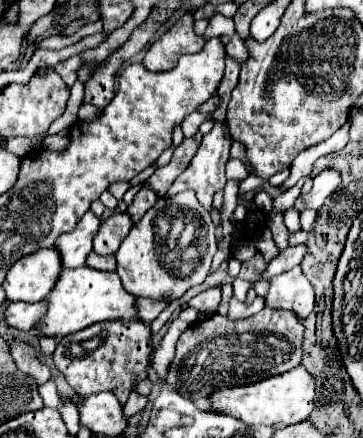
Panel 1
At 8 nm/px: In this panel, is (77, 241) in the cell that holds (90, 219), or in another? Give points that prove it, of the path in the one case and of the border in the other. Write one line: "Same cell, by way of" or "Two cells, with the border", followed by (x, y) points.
Same cell, by way of (86, 231)

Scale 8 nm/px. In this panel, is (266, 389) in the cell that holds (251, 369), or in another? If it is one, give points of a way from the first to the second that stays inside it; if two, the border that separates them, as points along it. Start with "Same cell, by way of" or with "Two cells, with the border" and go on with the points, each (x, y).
Two cells, with the border (210, 399), (212, 393), (218, 392), (220, 389), (254, 384), (255, 382), (265, 380), (265, 378), (271, 378), (271, 376), (284, 374), (301, 365)

